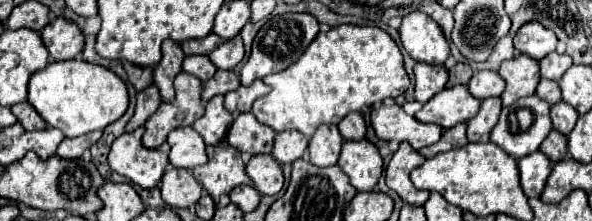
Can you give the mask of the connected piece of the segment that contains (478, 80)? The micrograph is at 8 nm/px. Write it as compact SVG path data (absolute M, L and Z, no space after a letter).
M478 71L468 83L468 91L480 101L488 97L500 97L504 87L504 79L494 71Z

